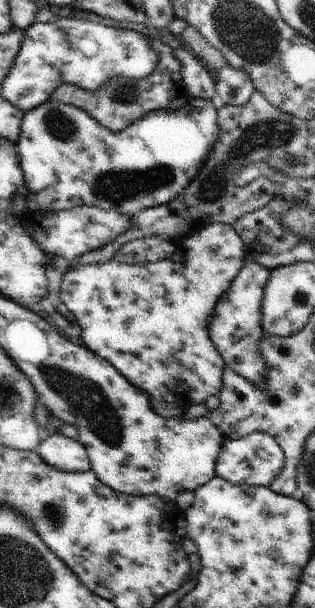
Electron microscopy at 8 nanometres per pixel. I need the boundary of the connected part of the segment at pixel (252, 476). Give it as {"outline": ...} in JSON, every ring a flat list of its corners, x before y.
{"outline":[[252,432,244,438,225,439,214,464,215,477,236,485,269,486,282,471,285,457,282,448,268,432]]}

